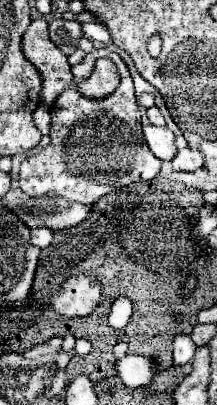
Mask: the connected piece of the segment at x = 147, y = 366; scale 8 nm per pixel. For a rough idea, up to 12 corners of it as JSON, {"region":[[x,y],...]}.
{"region":[[114,344],[116,376],[126,386],[144,386],[156,368],[146,356],[130,356]]}

